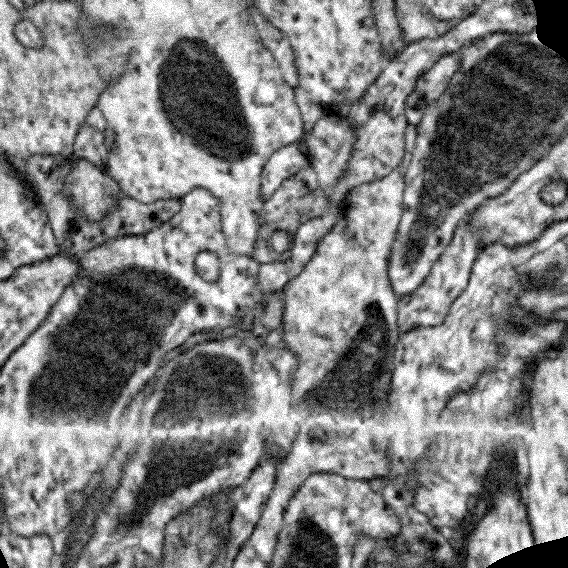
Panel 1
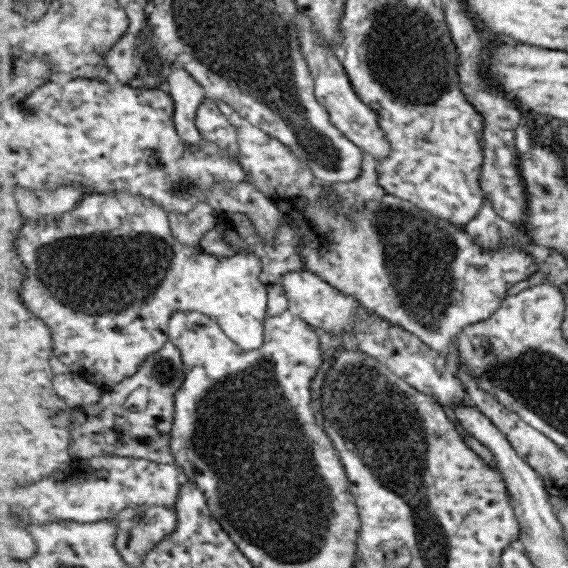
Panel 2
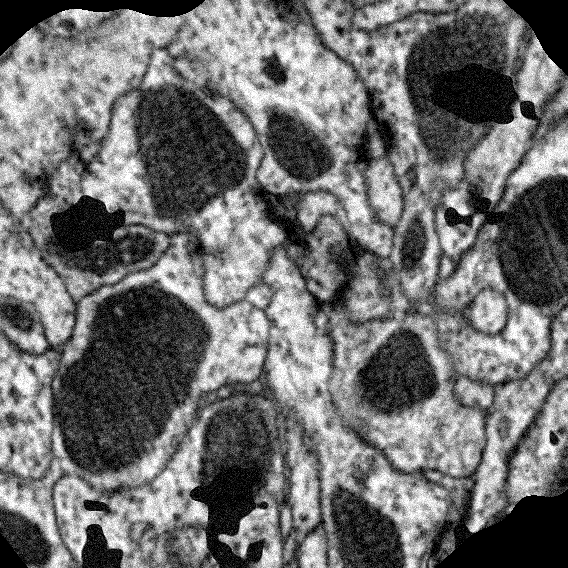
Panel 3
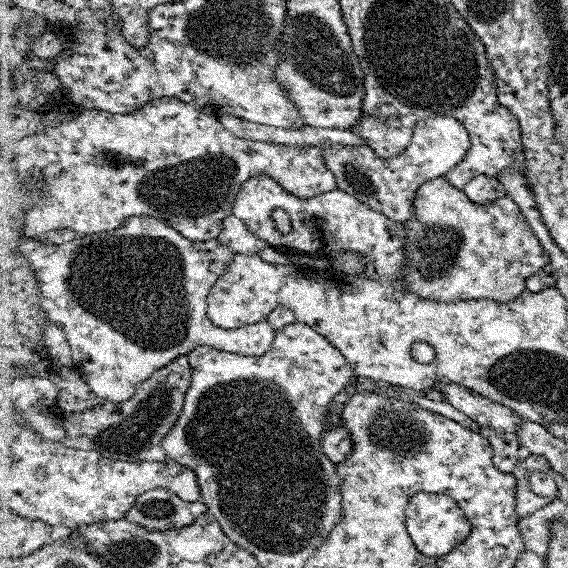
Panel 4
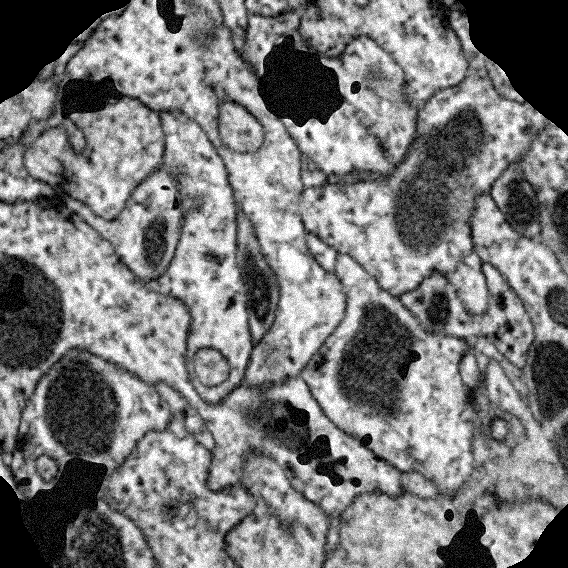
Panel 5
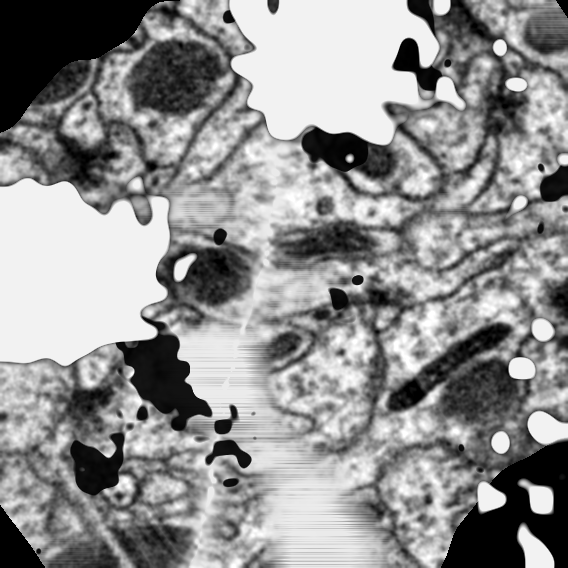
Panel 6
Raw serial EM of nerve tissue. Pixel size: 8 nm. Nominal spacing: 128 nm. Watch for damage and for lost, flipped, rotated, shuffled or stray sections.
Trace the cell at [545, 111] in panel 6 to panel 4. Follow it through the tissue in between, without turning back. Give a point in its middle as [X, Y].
[531, 354]

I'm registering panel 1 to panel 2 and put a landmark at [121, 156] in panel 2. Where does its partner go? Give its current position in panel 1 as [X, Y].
[322, 82]

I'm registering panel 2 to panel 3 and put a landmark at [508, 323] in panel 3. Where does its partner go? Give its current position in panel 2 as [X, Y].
[454, 133]

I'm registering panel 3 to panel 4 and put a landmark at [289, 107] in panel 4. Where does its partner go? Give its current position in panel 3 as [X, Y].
[426, 178]

